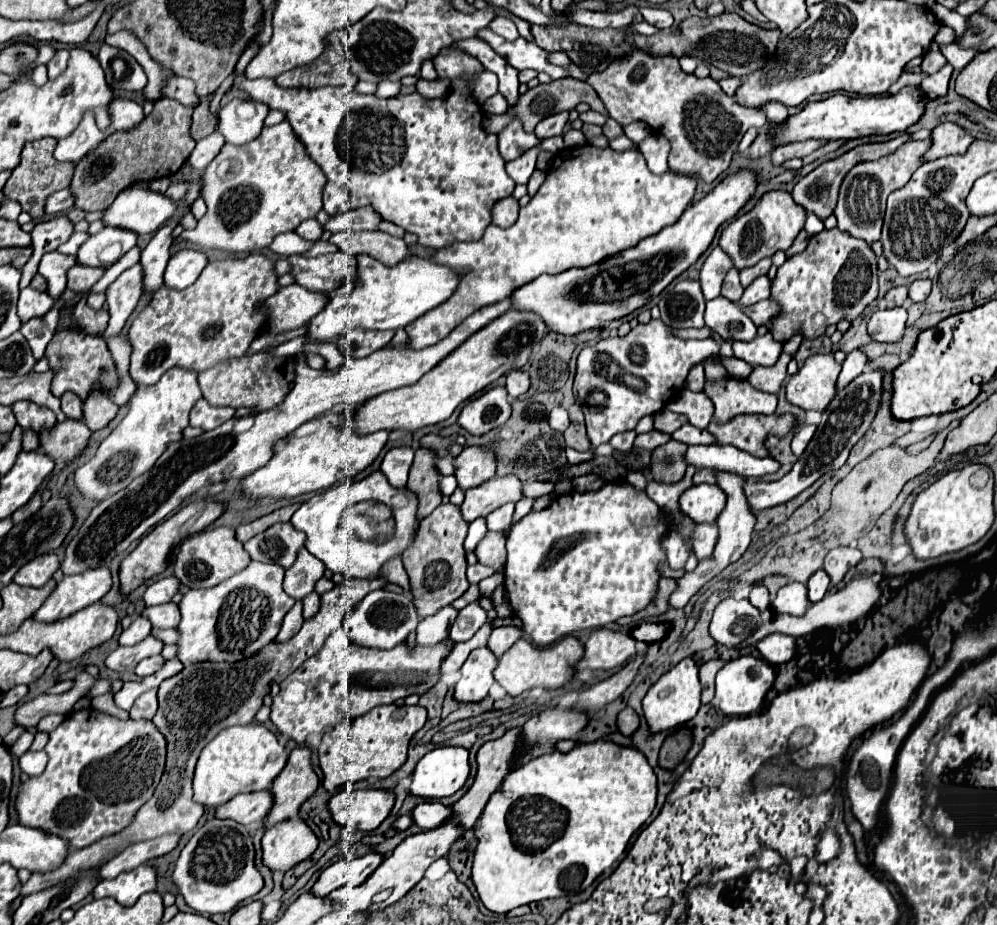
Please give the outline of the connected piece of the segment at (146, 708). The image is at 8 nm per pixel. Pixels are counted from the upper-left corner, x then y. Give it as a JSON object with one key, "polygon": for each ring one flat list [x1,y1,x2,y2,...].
{"polygon":[[151,688,135,700,133,708,129,710,129,716,135,720,139,720,139,718,151,720,155,716,155,712,157,712,157,688]]}

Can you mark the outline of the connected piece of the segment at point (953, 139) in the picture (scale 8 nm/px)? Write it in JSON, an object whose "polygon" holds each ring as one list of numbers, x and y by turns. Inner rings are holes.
{"polygon":[[943,122,939,124,933,134,933,146,925,154,925,160,941,158,941,156,951,156,951,154,965,154,969,144,975,140,965,128,961,128,955,122]]}

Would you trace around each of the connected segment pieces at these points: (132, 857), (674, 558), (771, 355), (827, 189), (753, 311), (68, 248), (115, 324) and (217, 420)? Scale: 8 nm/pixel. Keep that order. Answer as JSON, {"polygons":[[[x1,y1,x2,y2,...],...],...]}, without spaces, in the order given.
{"polygons":[[[161,836,161,838,145,840,141,844,133,844,133,846,125,848,121,854,117,854,113,860,105,862,97,870,97,878,109,880,109,878,115,878,117,874,121,874,123,870,137,868,139,864,145,864,155,856,163,856,177,846,177,840,179,840,179,836]],[[671,530,669,536,665,536,665,550,667,550,669,568,671,570,683,570,685,568,685,562,689,558,689,548,679,538,679,534,675,530]],[[767,332,751,342,733,342,731,348,737,358,749,362,751,366,771,366,779,358,783,344,773,340,773,336]],[[905,134,905,136,897,136,893,140,887,140,887,142,869,142,869,144,859,144,857,148,833,158,833,160,827,160,823,164,819,164,813,172,809,172,807,176,803,176,795,188,793,188,793,200,797,200,797,204,801,204,803,208,807,208,807,212,815,212,819,218,827,218,833,208,835,208,835,202,837,202,837,192,839,192,839,184,843,180,843,176,849,172,849,168,853,168,853,164,861,162,861,160,879,160,887,154,893,154,901,144,905,144,907,140,911,140,911,134]],[[763,300,763,302,757,302,757,304,751,304,751,306,743,306,741,302,735,302,749,318,755,320,757,326,761,324,767,324,769,326,769,320,777,314,777,304,773,304,773,300]],[[75,232,75,234,73,234,65,244,61,244,61,248,57,248,57,250,63,252,63,254,77,254,79,246,81,246,87,238,89,238,87,232]],[[135,264,133,268,127,268,109,288,105,290,107,306,109,306,109,328,101,334,103,340,113,338,121,332,127,318,133,314,139,298,141,298,141,266]],[[197,400,197,404,191,410,191,426,197,426,201,430,213,430,221,426,223,422,231,420,235,416,235,408,219,408,211,406,207,400]]]}

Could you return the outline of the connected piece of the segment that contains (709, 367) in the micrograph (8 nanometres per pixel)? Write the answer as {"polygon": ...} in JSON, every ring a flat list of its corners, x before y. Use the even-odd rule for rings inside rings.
{"polygon":[[713,358,713,362,707,362,707,364,705,364,705,376,707,376,709,382,717,382,717,380,721,380,721,378,727,378,729,374,727,374,727,370]]}

